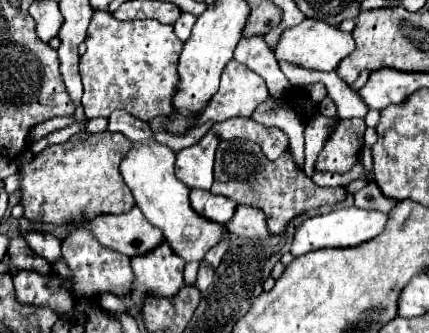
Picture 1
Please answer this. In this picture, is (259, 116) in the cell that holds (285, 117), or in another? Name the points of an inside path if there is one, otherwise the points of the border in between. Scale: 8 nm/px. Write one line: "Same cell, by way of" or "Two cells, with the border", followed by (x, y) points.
Same cell, by way of (272, 120)

